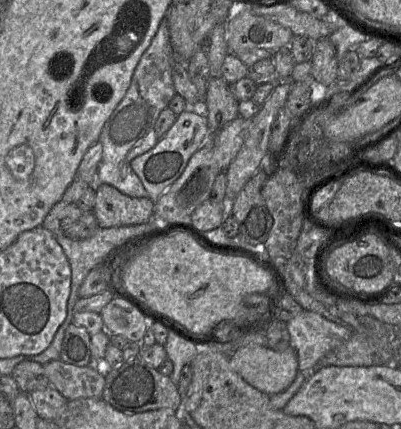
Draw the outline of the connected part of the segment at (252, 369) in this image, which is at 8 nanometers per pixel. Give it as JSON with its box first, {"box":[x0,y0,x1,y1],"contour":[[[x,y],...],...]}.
{"box":[229,345,299,396],"contour":[[[248,345],[236,350],[229,362],[249,385],[269,396],[288,389],[299,371],[297,354],[291,346],[284,351],[275,351],[268,346]]]}

